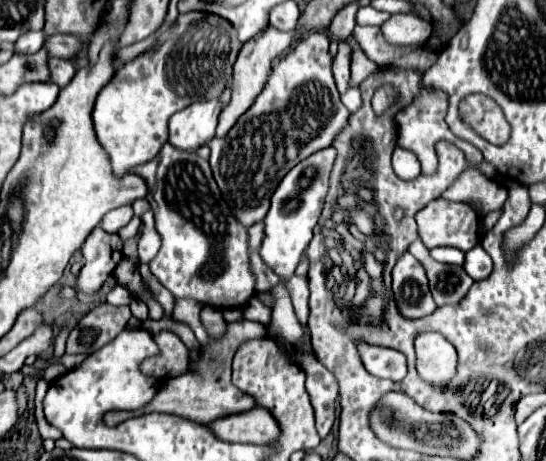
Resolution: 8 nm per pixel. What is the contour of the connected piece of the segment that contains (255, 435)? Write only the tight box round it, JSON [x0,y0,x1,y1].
[207,408,279,444]

